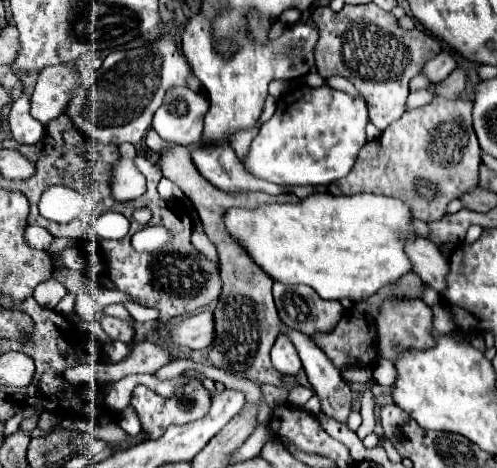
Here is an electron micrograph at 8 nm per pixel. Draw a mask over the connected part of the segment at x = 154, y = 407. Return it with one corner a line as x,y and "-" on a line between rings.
201,384
197,388
185,388
181,398
173,400
165,400
155,392
137,386
129,402
139,416
141,430
149,434
151,440
161,438
171,424
187,424
205,416
205,412
209,412
209,404
211,396

